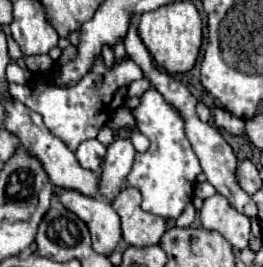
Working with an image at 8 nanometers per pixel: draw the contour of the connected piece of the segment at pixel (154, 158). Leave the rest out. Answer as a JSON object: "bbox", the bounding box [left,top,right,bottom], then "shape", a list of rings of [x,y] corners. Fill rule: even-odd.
{"bbox":[126,88,202,222],"shape":[[[150,88],[142,94],[140,106],[132,110],[132,116],[134,130],[142,132],[150,140],[150,148],[142,154],[136,154],[134,166],[126,180],[130,186],[142,192],[142,210],[172,222],[182,214],[186,204],[192,202],[196,178],[202,172],[200,162],[184,134],[184,118],[156,88]]]}

